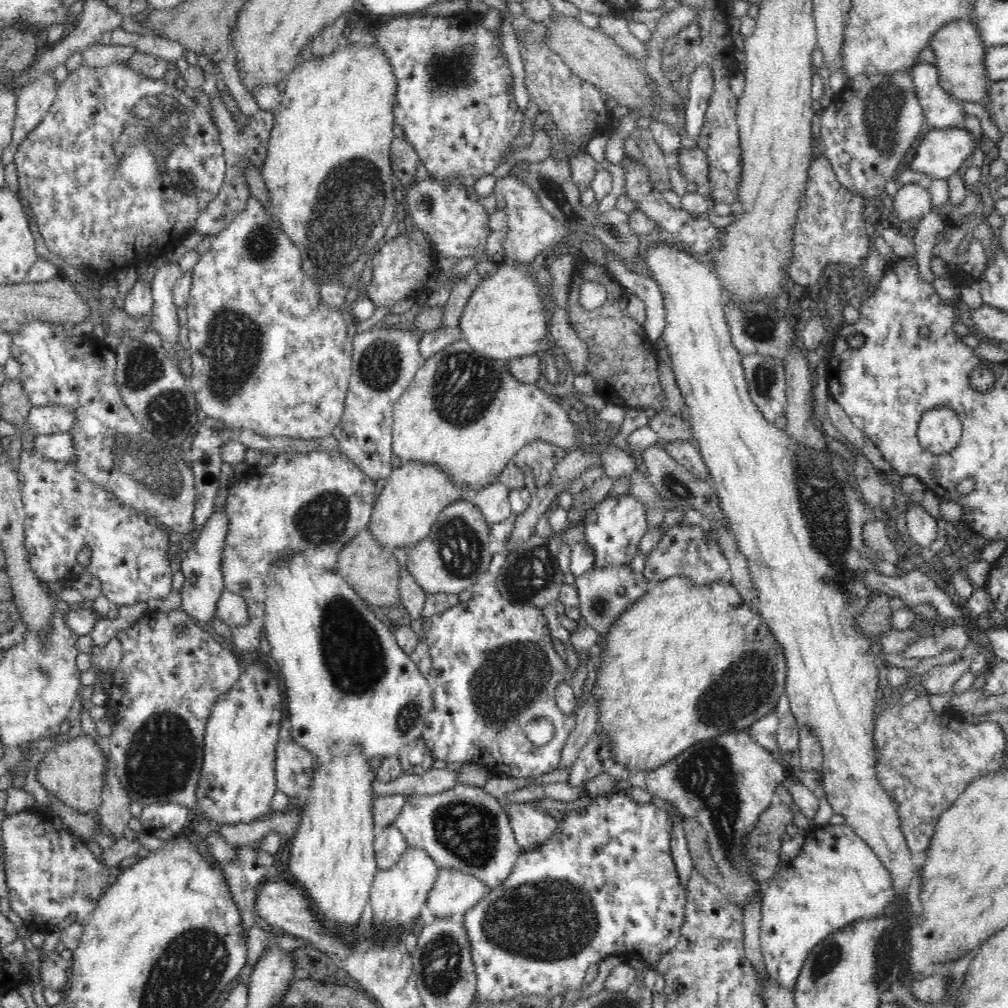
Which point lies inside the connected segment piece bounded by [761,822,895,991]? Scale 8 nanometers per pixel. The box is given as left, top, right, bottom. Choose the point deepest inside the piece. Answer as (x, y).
(836, 879)

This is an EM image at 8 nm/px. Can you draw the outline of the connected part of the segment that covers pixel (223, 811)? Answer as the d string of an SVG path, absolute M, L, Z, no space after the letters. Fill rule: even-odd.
M251 664L243 666L239 679L229 691L222 693L214 708L204 732L204 758L201 778L199 779L198 800L196 809L198 816L208 818L220 825L252 822L267 814L272 802L272 796L277 790L276 779L276 744L280 740L280 722L286 716L286 702L280 688L280 680L272 672Z

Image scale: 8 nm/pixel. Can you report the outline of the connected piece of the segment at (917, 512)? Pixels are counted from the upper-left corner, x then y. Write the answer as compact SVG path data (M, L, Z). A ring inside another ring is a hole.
M908 504L905 514L908 531L916 542L916 548L925 552L938 538L937 520L918 504Z

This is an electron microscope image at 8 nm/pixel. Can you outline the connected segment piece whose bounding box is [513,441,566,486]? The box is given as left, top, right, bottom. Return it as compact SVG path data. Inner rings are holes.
M534 441L519 450L513 461L520 469L528 466L533 472L536 486L544 486L549 482L554 466L565 454L566 450L555 444Z

